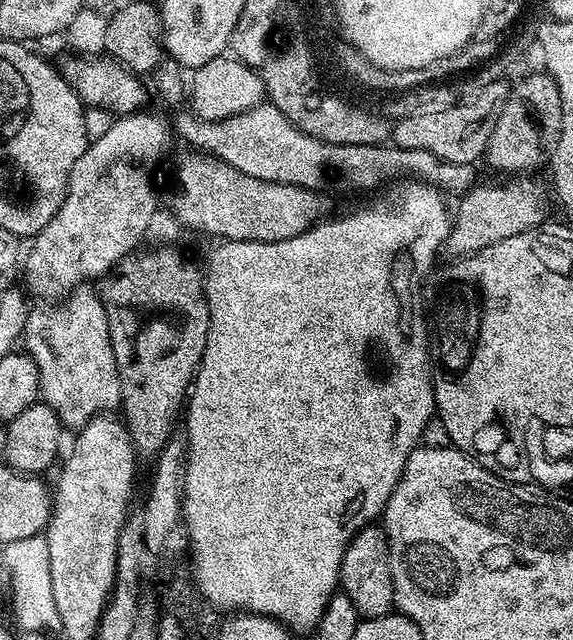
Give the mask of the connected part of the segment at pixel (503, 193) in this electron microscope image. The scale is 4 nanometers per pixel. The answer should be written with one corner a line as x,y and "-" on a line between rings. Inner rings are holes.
518,176
513,180
502,180
506,182
483,182
482,180
471,187
459,199
458,210
456,206
454,212
450,234
445,245
447,252
452,254
450,256
454,258
466,257
485,247
490,247
494,243
499,243
500,240
506,240
541,225
545,221
546,190
540,183
533,182
532,179
533,177
530,176

